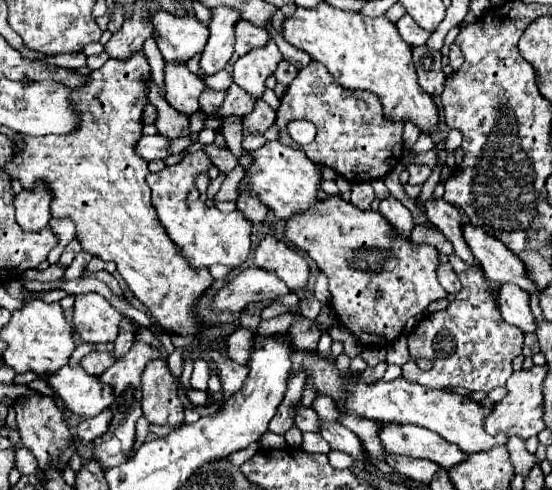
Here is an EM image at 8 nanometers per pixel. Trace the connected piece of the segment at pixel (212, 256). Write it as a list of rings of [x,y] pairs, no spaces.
[[[204,150],[188,154],[182,162],[174,166],[166,166],[162,172],[150,174],[146,178],[152,190],[152,204],[158,212],[158,218],[174,244],[186,254],[192,266],[212,266],[212,264],[226,264],[226,266],[240,266],[248,260],[250,254],[250,234],[252,222],[246,220],[242,212],[220,212],[216,208],[208,208],[200,202],[200,192],[194,186],[194,174],[204,174],[212,166],[212,160]]]

